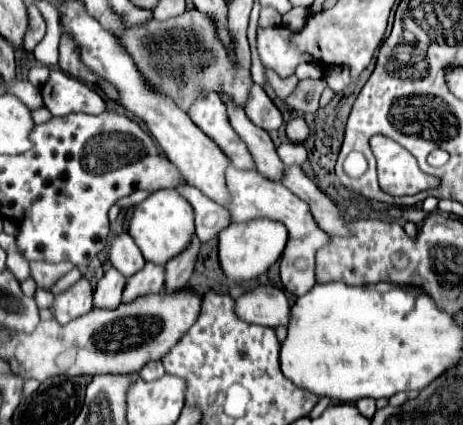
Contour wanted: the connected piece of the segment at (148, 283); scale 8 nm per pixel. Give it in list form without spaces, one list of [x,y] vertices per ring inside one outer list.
[[[145,263],[145,267],[127,279],[123,289],[123,303],[135,301],[139,297],[161,293],[163,289],[163,265]]]

